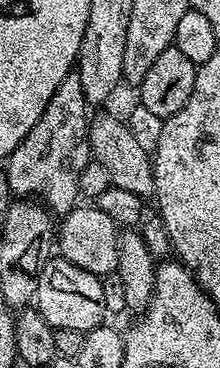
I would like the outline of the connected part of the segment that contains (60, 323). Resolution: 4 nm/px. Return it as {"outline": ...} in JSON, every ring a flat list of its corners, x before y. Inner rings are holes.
{"outline":[[53,256,46,267,42,267,42,275,38,275,34,308,53,329,69,329,85,334,88,330,95,329,106,317,102,280,90,271,82,271,82,267,74,267,74,263,70,263,65,257]]}

